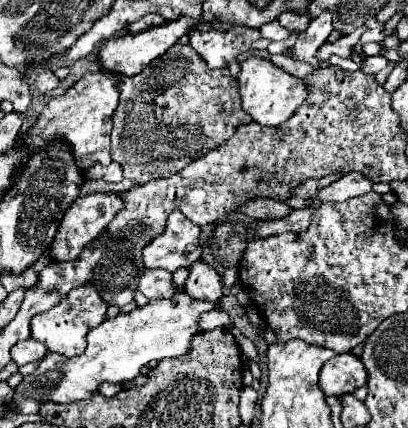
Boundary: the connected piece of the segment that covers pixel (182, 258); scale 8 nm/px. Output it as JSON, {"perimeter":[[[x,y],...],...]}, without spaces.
{"perimeter":[[[180,211],[170,213],[166,231],[142,251],[142,261],[146,267],[160,267],[170,273],[190,267],[200,257],[200,227],[192,225],[192,221],[188,221]]]}

